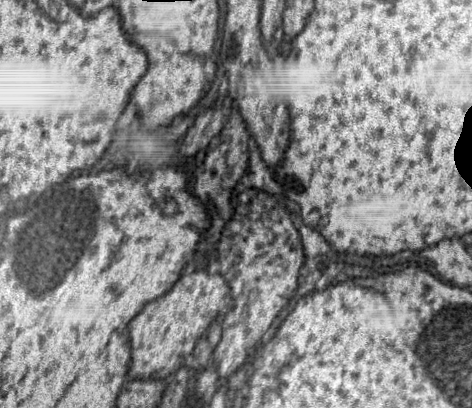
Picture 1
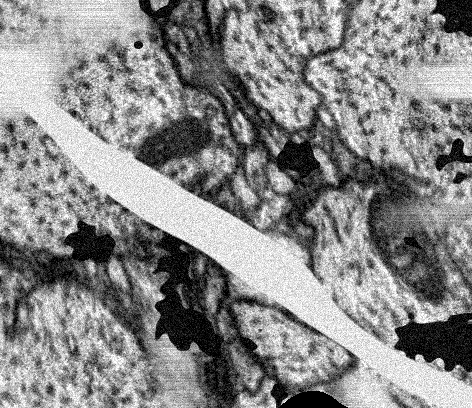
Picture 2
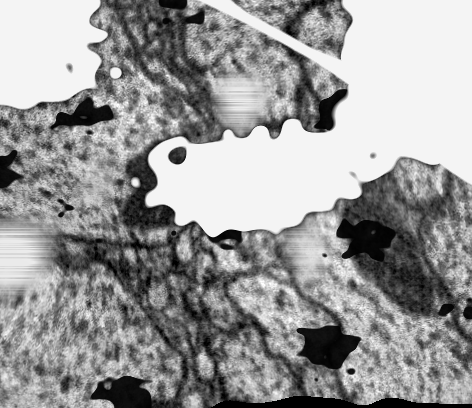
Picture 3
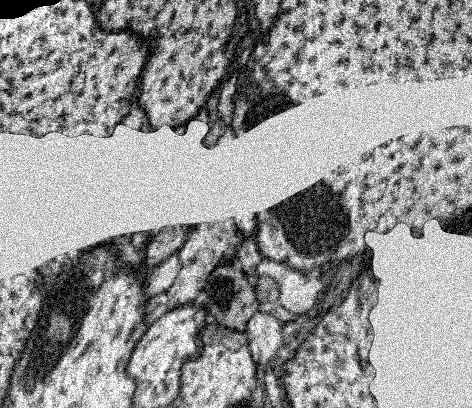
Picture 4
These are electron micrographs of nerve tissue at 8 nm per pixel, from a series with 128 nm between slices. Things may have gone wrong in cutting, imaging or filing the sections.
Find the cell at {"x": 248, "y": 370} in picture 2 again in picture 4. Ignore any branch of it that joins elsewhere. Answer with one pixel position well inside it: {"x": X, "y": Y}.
{"x": 231, "y": 301}

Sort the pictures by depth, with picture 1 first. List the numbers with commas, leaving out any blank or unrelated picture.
1, 2, 3, 4

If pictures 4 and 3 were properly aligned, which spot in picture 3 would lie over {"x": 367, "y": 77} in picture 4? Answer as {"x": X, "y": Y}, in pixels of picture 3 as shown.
{"x": 72, "y": 138}

